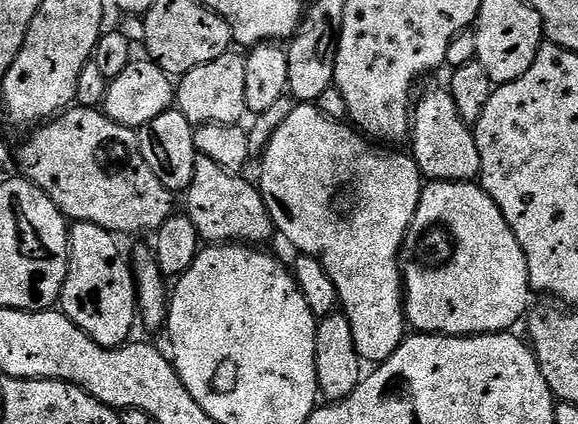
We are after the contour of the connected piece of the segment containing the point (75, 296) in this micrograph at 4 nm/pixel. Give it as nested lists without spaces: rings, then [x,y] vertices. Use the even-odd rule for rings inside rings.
[[[79,221],[77,223],[71,224],[69,226],[69,231],[70,231],[70,262],[68,263],[68,275],[64,279],[64,287],[62,288],[62,296],[60,298],[61,312],[65,313],[66,317],[68,319],[72,319],[72,323],[76,323],[76,327],[80,327],[82,330],[84,330],[84,332],[87,333],[87,335],[90,338],[92,338],[93,341],[95,341],[96,343],[100,343],[100,347],[104,347],[105,349],[117,349],[119,345],[127,344],[127,342],[129,342],[131,340],[130,332],[133,331],[134,321],[135,321],[135,325],[136,325],[136,318],[139,316],[139,312],[138,312],[138,287],[137,287],[137,285],[134,284],[134,271],[133,271],[133,268],[132,268],[131,258],[129,256],[127,256],[127,254],[126,254],[126,257],[125,257],[124,254],[122,254],[122,249],[121,249],[120,246],[118,246],[119,238],[117,236],[115,236],[115,234],[110,233],[104,227],[100,227],[96,223],[84,223],[83,221]]]

